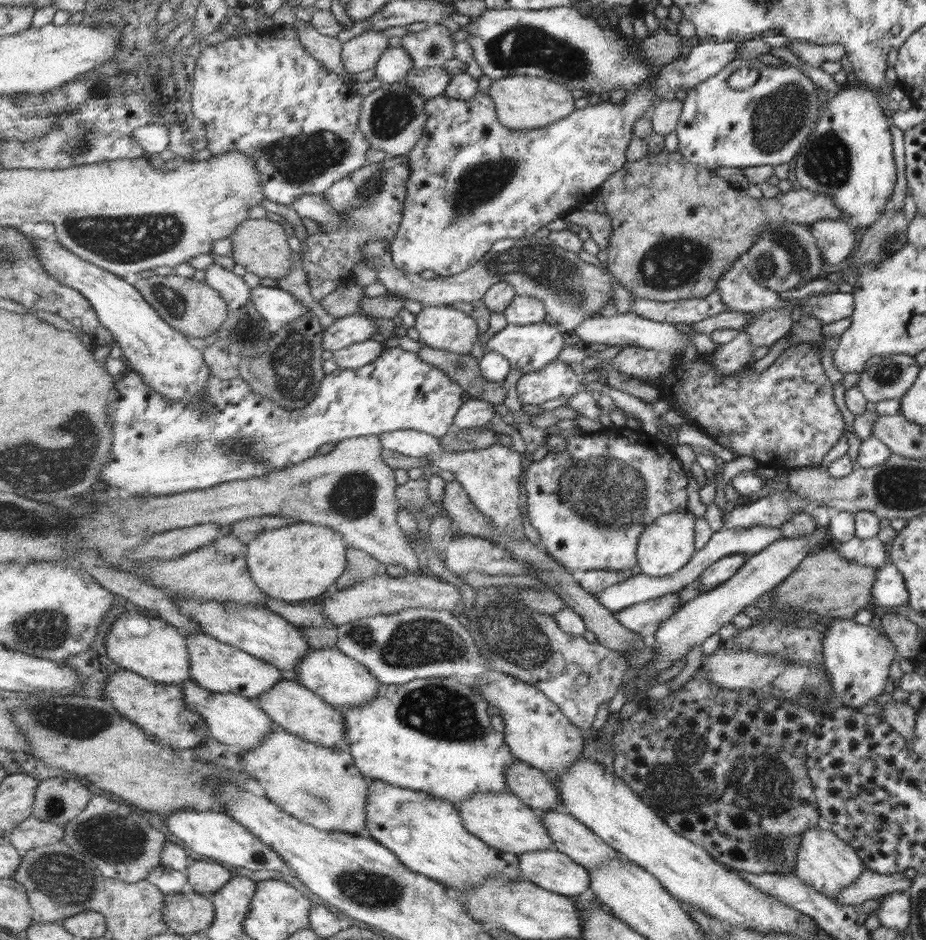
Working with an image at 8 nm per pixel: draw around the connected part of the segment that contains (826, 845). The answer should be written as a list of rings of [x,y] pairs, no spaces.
[[[826,826],[804,830],[798,838],[800,841],[795,853],[792,874],[826,897],[834,900],[834,896],[845,885],[853,882],[864,869],[855,851],[846,842],[837,838]]]

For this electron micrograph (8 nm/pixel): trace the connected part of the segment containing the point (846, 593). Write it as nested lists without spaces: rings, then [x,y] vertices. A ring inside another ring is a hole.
[[[831,548],[815,549],[799,562],[793,572],[774,586],[772,606],[776,610],[798,608],[815,612],[820,617],[852,619],[857,610],[870,605],[870,588],[877,569],[849,563]]]

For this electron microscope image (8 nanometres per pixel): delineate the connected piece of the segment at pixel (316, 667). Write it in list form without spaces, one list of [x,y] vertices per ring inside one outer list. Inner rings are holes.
[[[338,647],[311,649],[309,654],[300,660],[295,671],[303,686],[314,691],[315,694],[322,695],[327,702],[340,709],[366,705],[378,697],[377,693],[382,685],[365,664],[347,656]]]

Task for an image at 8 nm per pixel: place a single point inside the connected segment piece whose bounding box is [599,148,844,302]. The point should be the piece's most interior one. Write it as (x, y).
(676, 226)

